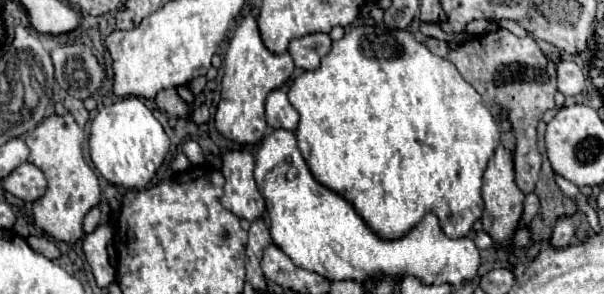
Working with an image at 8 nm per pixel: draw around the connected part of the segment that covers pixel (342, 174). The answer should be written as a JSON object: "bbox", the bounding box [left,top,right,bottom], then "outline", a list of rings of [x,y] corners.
{"bbox":[288,25,500,239],"outline":[[[356,25],[350,31],[346,31],[346,35],[336,41],[332,45],[332,51],[322,57],[322,65],[314,71],[304,71],[290,87],[288,91],[288,99],[290,103],[296,107],[296,111],[300,113],[300,121],[298,127],[294,131],[296,141],[298,141],[298,149],[304,155],[310,173],[314,175],[314,179],[318,183],[322,183],[324,187],[328,187],[330,191],[338,193],[340,197],[344,197],[348,203],[352,203],[354,211],[364,219],[364,223],[382,239],[400,239],[404,237],[426,213],[434,213],[440,221],[440,227],[444,231],[446,237],[456,239],[456,237],[466,237],[468,231],[472,229],[474,221],[480,219],[482,209],[484,209],[484,201],[480,195],[480,187],[482,187],[482,175],[484,169],[490,161],[490,157],[494,155],[494,149],[500,141],[500,131],[498,125],[494,121],[494,117],[490,115],[490,111],[486,109],[482,97],[478,95],[478,91],[464,81],[464,77],[458,73],[458,69],[446,61],[444,57],[438,57],[434,53],[430,53],[426,49],[426,45],[422,45],[420,41],[414,39],[412,33],[402,31],[402,29],[388,29],[388,27],[380,27],[380,25]]]}

